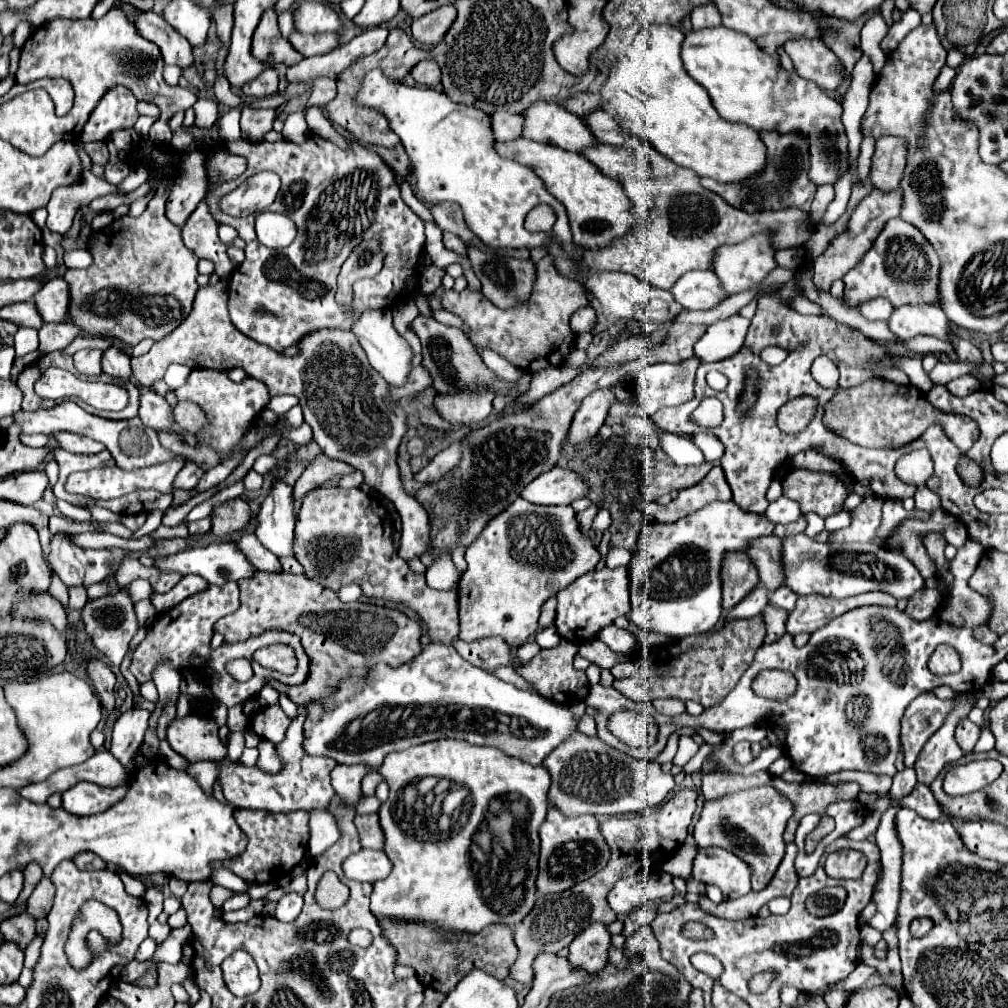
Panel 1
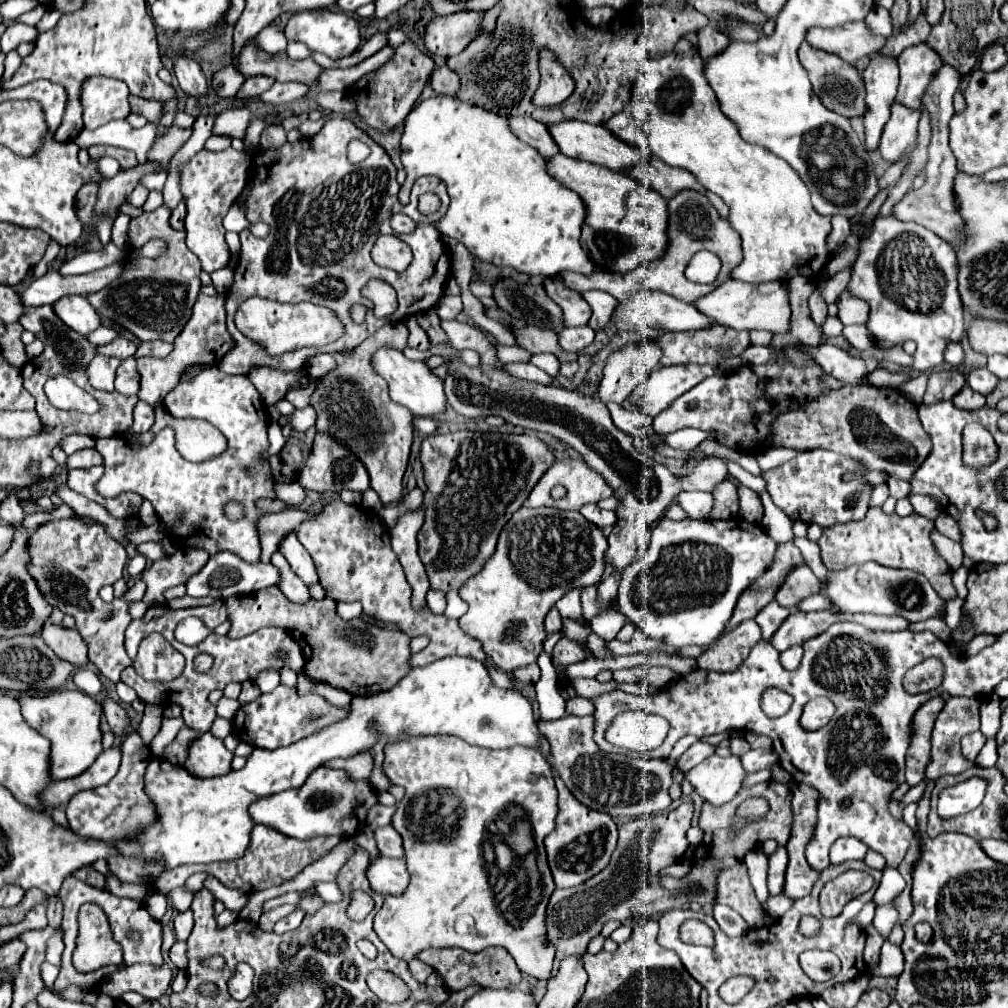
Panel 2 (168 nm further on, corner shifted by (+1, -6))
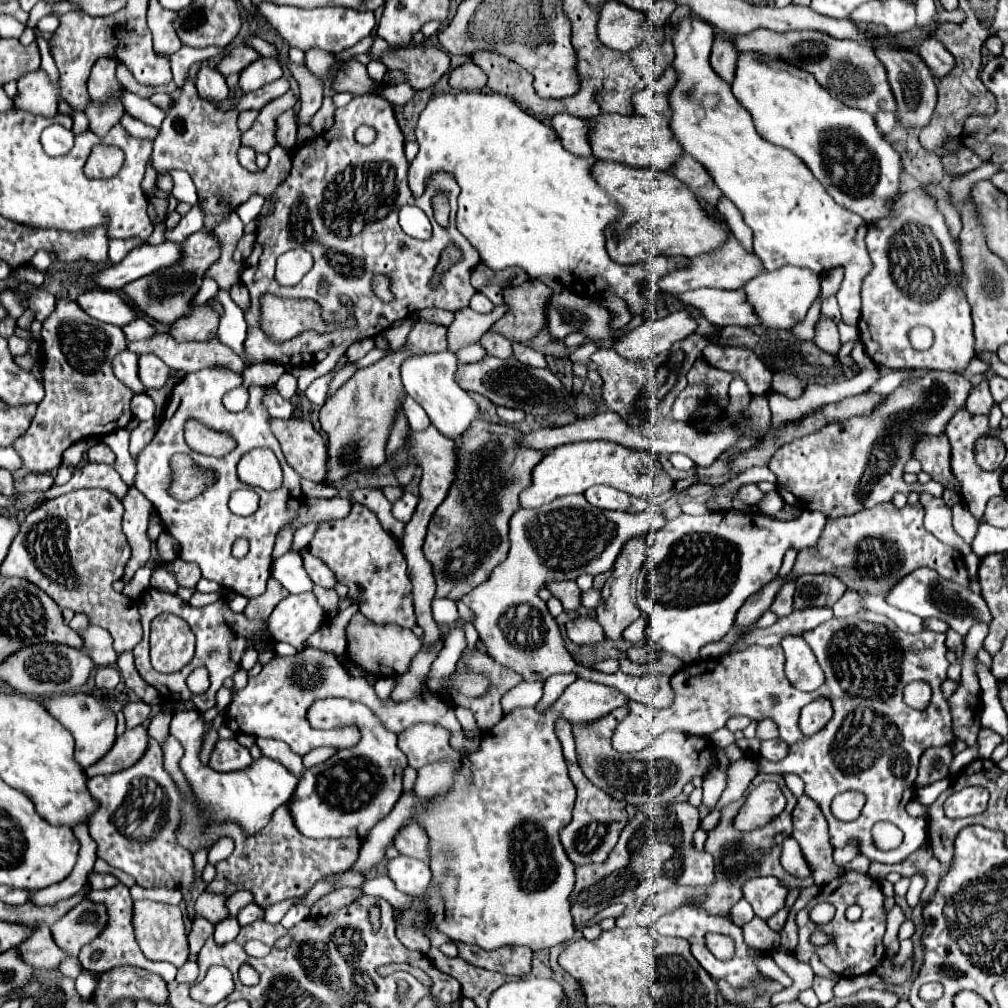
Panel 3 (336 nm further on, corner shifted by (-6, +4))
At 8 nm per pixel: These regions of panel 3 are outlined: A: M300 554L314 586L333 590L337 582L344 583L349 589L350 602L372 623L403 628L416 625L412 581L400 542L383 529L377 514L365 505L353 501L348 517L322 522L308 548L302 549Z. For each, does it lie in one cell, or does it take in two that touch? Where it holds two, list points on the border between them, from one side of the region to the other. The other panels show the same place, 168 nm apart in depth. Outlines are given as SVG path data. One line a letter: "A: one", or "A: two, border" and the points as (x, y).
A: two, border (307, 548), (325, 563), (338, 581)

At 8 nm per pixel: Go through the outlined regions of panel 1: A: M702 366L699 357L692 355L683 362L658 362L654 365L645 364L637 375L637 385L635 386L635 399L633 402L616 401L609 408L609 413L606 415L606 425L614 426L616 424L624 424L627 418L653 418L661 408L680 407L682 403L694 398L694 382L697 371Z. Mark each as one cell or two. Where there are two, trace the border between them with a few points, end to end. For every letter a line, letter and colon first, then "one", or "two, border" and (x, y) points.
A: one

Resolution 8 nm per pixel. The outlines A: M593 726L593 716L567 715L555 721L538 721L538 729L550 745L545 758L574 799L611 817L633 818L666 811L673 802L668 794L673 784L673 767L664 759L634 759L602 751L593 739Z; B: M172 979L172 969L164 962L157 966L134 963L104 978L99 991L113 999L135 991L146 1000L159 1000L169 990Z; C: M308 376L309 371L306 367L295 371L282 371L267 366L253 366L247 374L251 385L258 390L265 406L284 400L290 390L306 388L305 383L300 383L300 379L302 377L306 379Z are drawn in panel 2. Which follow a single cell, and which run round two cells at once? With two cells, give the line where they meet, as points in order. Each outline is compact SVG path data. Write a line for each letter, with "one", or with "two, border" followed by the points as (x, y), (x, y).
A: one
B: one
C: one

